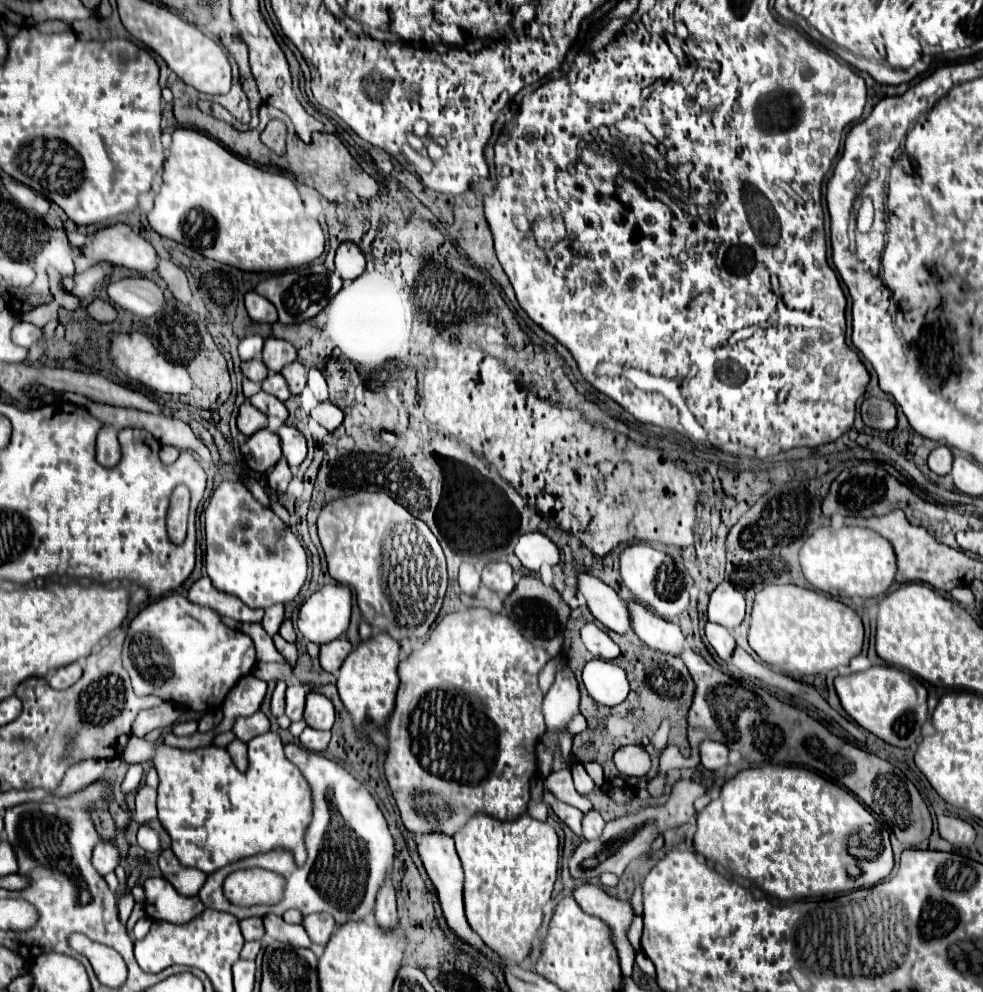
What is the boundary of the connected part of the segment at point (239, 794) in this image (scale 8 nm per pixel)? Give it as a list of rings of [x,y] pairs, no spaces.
[[[268,731],[268,733],[262,733],[260,737],[254,737],[252,741],[248,741],[248,769],[244,773],[236,769],[236,765],[230,759],[230,753],[226,751],[226,748],[208,745],[208,747],[200,747],[200,749],[176,749],[176,747],[164,745],[162,741],[148,741],[148,739],[136,737],[136,735],[132,735],[132,739],[128,741],[128,747],[124,747],[122,759],[126,763],[130,763],[130,765],[132,763],[150,763],[152,767],[156,767],[158,777],[160,777],[160,785],[158,785],[158,821],[168,831],[168,835],[172,839],[172,851],[176,853],[176,857],[180,859],[180,863],[184,867],[194,867],[194,869],[200,869],[204,873],[214,873],[220,867],[226,867],[226,865],[230,865],[234,861],[240,861],[240,859],[246,859],[246,857],[254,857],[254,855],[260,855],[260,853],[268,853],[268,851],[274,851],[274,849],[284,849],[288,853],[294,853],[296,865],[304,865],[304,859],[306,859],[304,831],[306,831],[306,827],[308,827],[308,823],[312,819],[312,799],[310,799],[308,783],[304,783],[300,771],[284,757],[282,741],[280,741],[280,735],[278,733]]]

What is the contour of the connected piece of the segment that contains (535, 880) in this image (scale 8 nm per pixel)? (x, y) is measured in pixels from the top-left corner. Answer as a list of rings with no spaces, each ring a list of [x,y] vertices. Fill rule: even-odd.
[[[474,813],[466,825],[454,835],[456,851],[464,867],[464,907],[472,931],[496,951],[506,963],[522,965],[530,955],[532,939],[542,923],[542,907],[550,901],[558,871],[558,835],[548,821],[532,819],[522,813],[514,821],[500,821],[486,813]]]

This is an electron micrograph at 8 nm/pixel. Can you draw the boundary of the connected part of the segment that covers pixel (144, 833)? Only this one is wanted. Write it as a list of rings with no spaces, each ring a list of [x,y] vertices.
[[[144,825],[138,829],[138,845],[144,851],[160,851],[160,835],[150,825]]]

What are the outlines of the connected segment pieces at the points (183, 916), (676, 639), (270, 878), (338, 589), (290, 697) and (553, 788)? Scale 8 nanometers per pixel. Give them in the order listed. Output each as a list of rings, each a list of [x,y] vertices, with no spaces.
[[[152,877],[144,881],[146,893],[146,913],[154,921],[168,921],[168,923],[186,923],[198,911],[204,911],[204,905],[198,897],[184,897],[178,895],[176,889],[164,877]]]
[[[630,601],[628,603],[632,611],[632,627],[634,633],[652,649],[664,651],[664,653],[678,653],[686,647],[686,639],[678,625],[664,621],[662,617],[654,615],[640,603]]]
[[[264,869],[236,871],[224,881],[226,897],[242,907],[256,903],[278,903],[284,889],[284,879]]]
[[[324,585],[298,613],[298,631],[304,639],[326,645],[346,633],[350,625],[352,591],[346,585]]]
[[[288,685],[286,689],[286,717],[290,721],[302,721],[304,719],[304,697],[306,697],[306,687],[302,685]]]
[[[562,769],[560,775],[550,775],[544,779],[544,789],[550,791],[554,797],[558,797],[558,801],[564,801],[568,805],[578,807],[580,811],[588,813],[592,811],[592,803],[578,795],[576,789],[574,789],[574,783],[572,783],[572,775],[570,775],[570,769]]]

